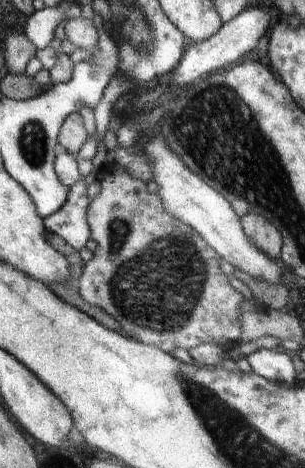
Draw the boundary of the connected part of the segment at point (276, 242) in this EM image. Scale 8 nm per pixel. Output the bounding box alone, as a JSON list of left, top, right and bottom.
[240,213,283,261]

